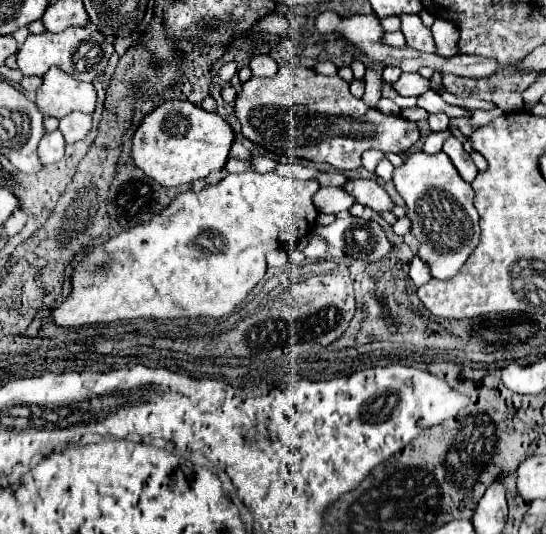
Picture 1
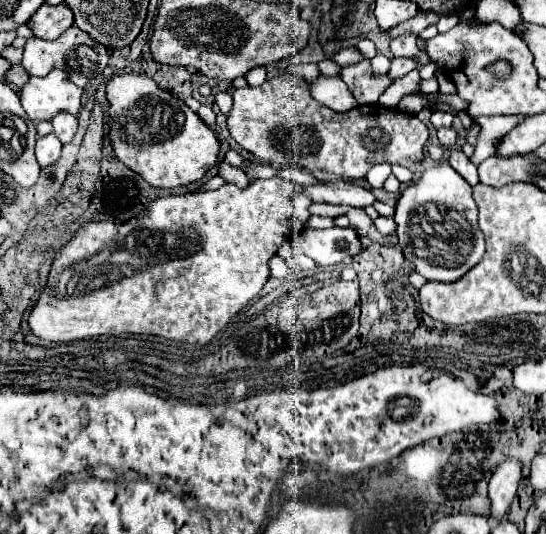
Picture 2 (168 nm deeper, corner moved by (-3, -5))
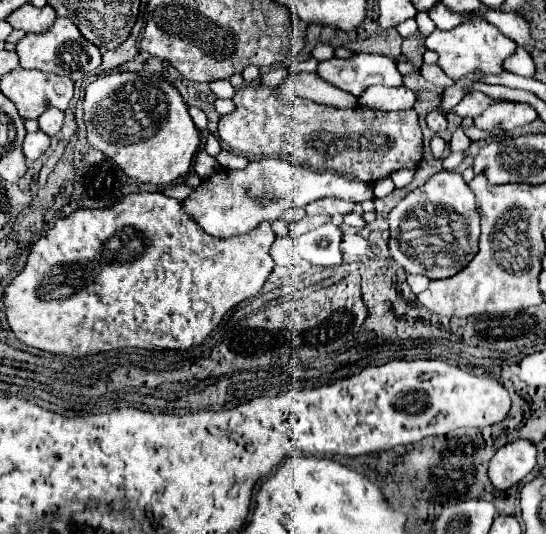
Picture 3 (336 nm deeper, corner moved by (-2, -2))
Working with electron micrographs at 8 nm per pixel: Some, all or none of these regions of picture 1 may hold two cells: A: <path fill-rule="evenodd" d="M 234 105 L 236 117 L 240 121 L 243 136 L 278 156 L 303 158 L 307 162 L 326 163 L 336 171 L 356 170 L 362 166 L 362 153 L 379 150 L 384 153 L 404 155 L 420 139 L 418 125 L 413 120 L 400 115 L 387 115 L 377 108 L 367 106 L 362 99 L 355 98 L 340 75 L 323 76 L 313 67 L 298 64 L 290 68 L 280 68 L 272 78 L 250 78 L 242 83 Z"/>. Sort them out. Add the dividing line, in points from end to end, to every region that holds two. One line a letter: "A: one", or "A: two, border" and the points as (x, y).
A: one

